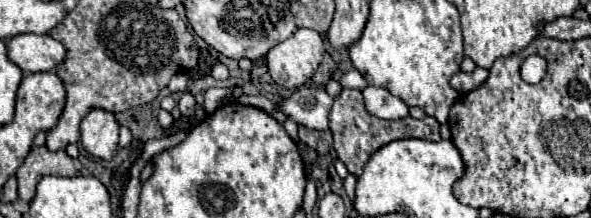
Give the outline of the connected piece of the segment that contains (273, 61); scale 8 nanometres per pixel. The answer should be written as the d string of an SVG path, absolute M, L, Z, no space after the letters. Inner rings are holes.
M301 28L265 56L271 78L289 90L307 84L323 60L323 38L319 32Z

